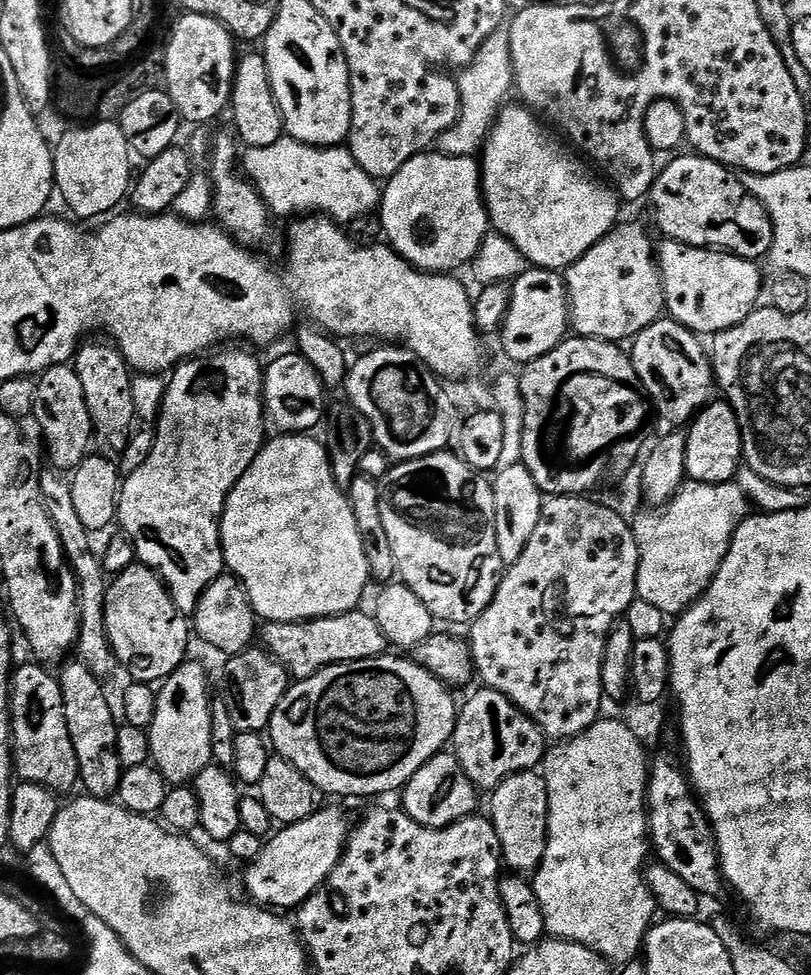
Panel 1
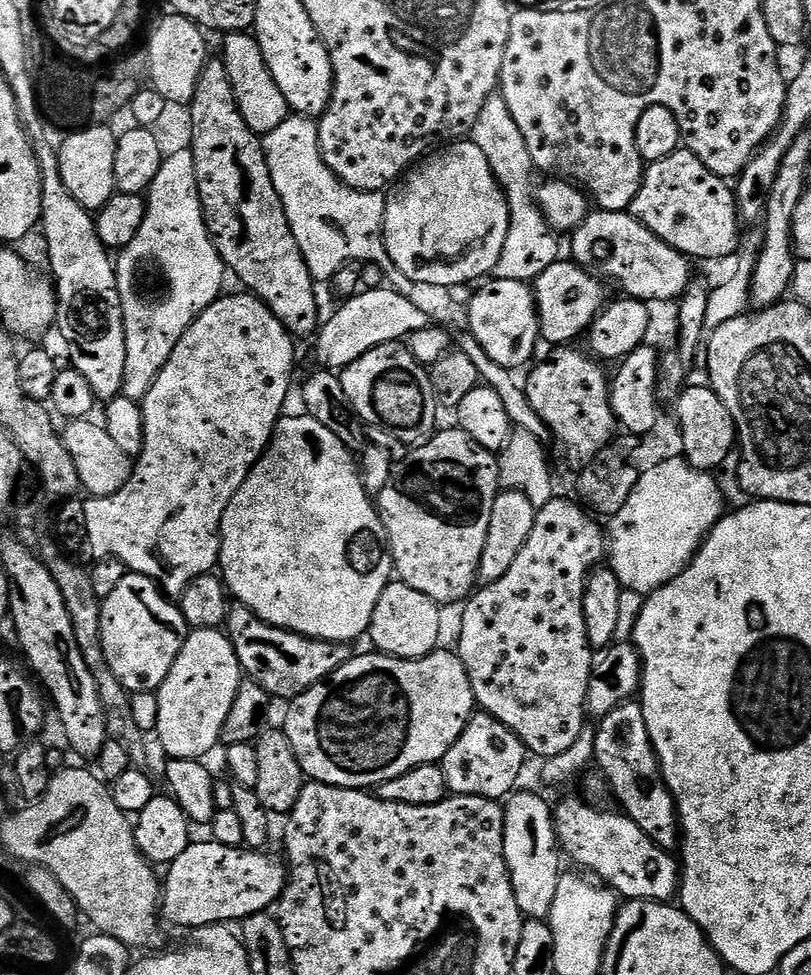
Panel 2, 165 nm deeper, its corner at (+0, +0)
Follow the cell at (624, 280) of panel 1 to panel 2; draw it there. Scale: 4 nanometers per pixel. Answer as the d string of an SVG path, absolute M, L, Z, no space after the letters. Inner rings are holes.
M568 258L557 260L550 270L542 270L542 274L534 282L536 310L540 314L540 334L552 346L568 346L580 335L587 333L592 324L605 307L605 285L592 273Z

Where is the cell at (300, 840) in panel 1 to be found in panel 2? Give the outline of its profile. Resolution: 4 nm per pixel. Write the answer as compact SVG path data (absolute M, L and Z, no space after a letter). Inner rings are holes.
M205 838L201 844L189 843L174 863L167 865L168 877L162 880L162 916L180 928L211 929L213 924L231 925L231 920L242 922L259 912L268 912L269 909L283 896L288 887L289 869L285 861L271 856L268 850L253 850L247 846L231 848L217 844L211 838Z

